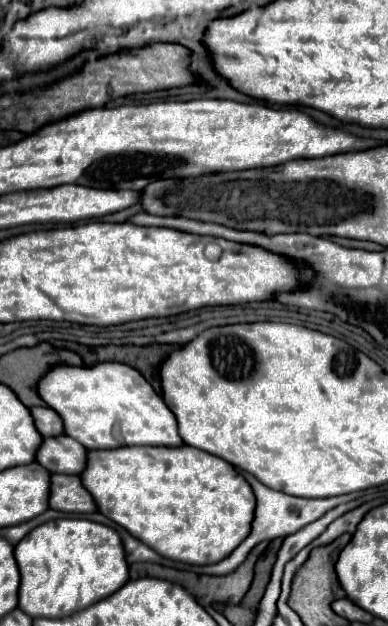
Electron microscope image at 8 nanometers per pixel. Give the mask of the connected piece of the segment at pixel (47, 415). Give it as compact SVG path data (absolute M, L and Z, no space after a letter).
M32 407L30 413L32 413L32 419L34 419L36 429L40 431L40 435L44 435L44 437L56 437L56 435L64 433L62 419L56 417L50 407Z

